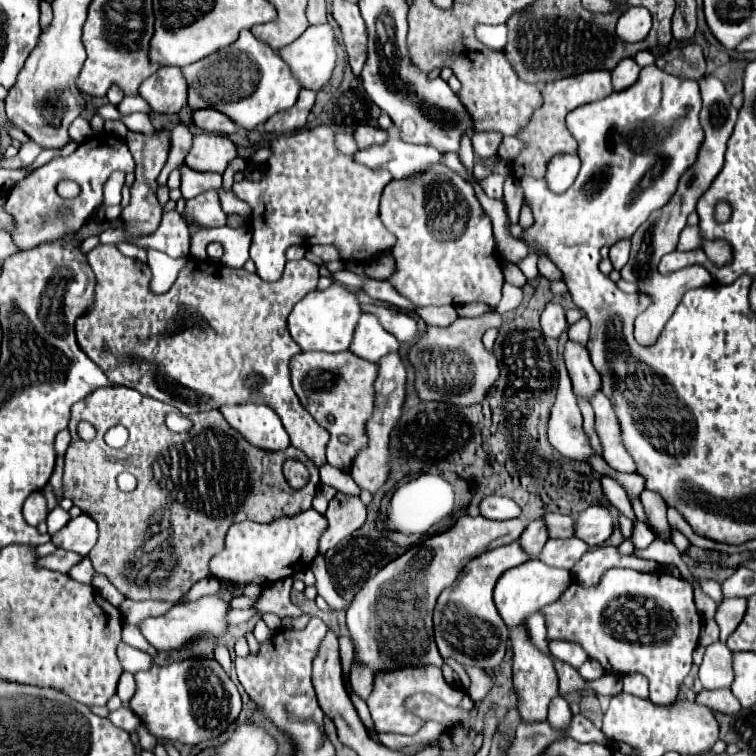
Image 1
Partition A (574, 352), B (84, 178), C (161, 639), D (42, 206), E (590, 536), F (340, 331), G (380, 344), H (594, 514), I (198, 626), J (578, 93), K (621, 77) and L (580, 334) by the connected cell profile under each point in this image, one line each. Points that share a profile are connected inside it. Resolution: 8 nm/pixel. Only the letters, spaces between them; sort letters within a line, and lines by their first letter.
A
B D
C I
E H
F
G
J
K
L

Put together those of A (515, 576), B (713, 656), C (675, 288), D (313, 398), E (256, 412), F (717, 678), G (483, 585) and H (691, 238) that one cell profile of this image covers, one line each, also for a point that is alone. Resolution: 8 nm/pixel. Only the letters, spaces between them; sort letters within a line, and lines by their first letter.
A
B F
C
D
E
G
H

